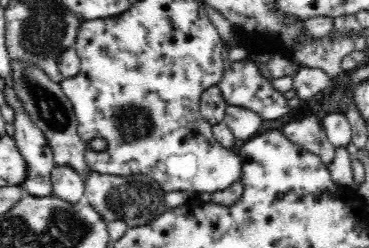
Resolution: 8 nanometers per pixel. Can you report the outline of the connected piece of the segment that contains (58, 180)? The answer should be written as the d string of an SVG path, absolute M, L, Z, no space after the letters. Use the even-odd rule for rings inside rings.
M55 167L50 174L52 190L58 198L70 204L79 204L85 199L85 185L81 175L71 167Z

